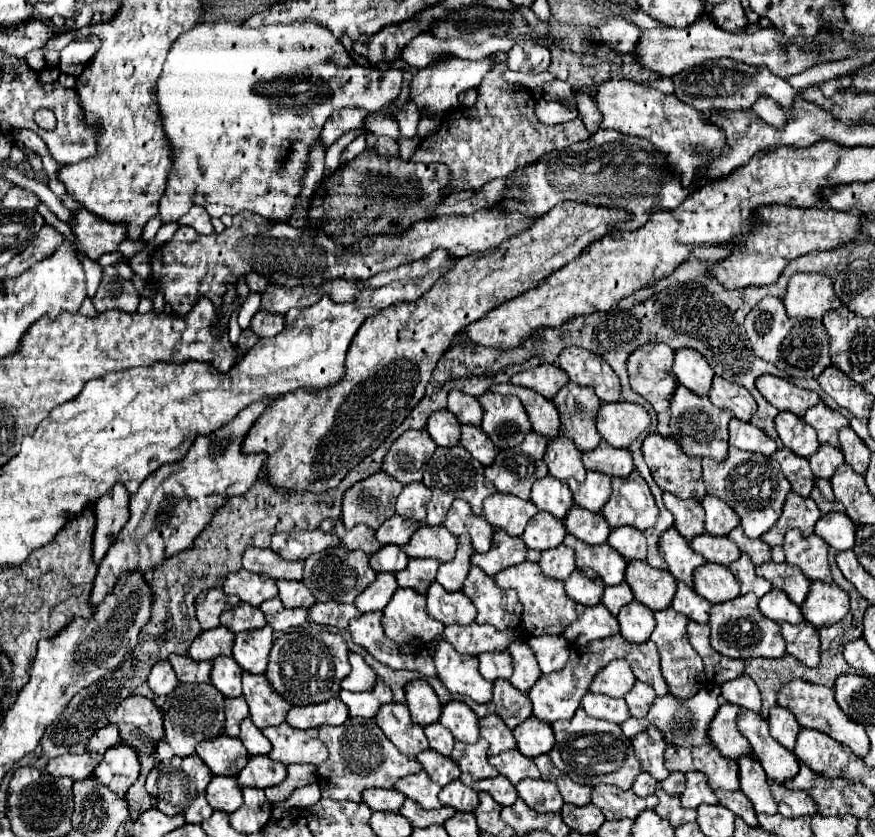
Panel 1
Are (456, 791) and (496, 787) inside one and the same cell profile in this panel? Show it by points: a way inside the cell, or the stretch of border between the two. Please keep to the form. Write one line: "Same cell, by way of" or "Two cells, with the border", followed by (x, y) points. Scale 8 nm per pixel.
Two cells, with the border (460, 779), (466, 786), (469, 786), (470, 788), (472, 788), (472, 790), (475, 790), (478, 793)

